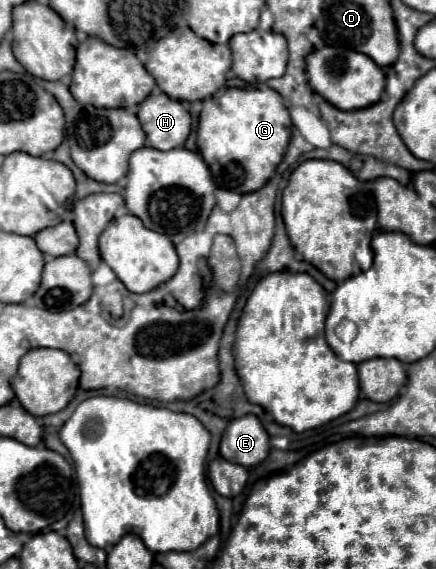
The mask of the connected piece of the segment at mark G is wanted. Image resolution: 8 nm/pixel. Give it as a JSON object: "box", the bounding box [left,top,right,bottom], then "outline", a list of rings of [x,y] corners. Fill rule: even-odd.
{"box":[197,88,291,194],"outline":[[[227,88],[203,102],[197,128],[197,148],[209,164],[219,188],[249,194],[259,190],[275,172],[291,138],[291,118],[283,98],[271,90]]]}

